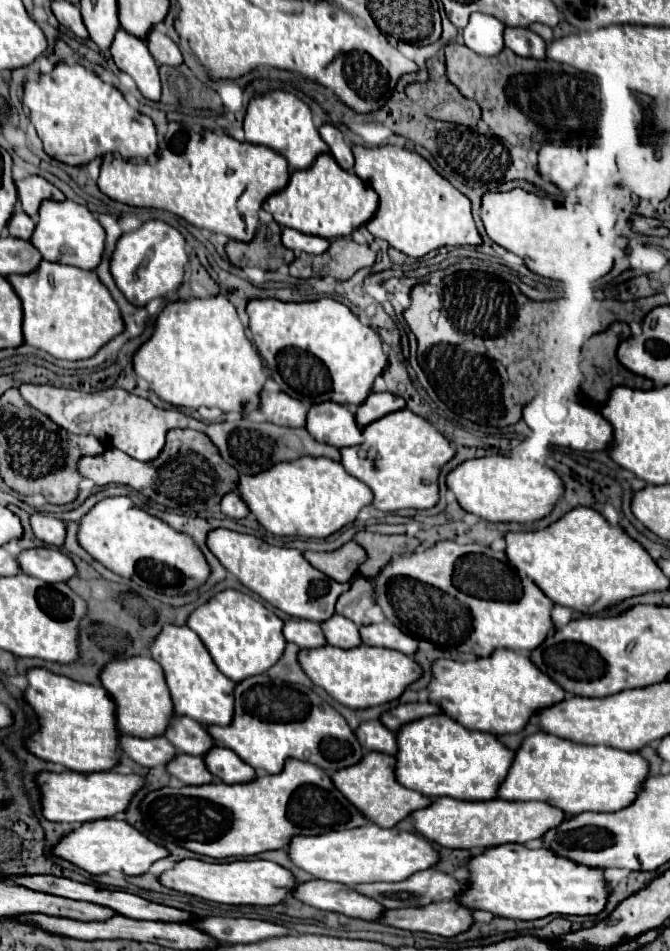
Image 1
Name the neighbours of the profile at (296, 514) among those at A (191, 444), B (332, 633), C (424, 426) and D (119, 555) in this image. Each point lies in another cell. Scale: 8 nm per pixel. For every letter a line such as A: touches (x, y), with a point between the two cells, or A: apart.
A: touches (238, 482)
B: apart
C: touches (358, 480)
D: apart

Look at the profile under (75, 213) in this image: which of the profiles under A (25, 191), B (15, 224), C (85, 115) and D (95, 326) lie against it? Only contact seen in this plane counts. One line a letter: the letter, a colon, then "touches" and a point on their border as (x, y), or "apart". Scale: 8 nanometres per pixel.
A: touches (45, 200)
B: touches (33, 230)
C: apart
D: touches (68, 264)

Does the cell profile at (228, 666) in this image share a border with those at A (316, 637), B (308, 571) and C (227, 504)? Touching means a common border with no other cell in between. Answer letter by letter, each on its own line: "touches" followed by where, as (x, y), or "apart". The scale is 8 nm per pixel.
A: touches (283, 632)
B: touches (261, 600)
C: apart

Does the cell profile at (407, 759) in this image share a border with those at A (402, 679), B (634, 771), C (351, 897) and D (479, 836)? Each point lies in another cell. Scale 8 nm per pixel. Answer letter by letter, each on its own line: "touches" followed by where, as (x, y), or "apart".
A: apart
B: touches (506, 775)
C: apart
D: touches (465, 800)

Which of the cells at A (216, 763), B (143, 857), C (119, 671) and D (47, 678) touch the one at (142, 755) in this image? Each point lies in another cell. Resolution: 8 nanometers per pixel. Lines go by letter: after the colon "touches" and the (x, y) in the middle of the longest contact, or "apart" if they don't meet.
A: apart
B: apart
C: touches (142, 737)
D: touches (119, 745)

